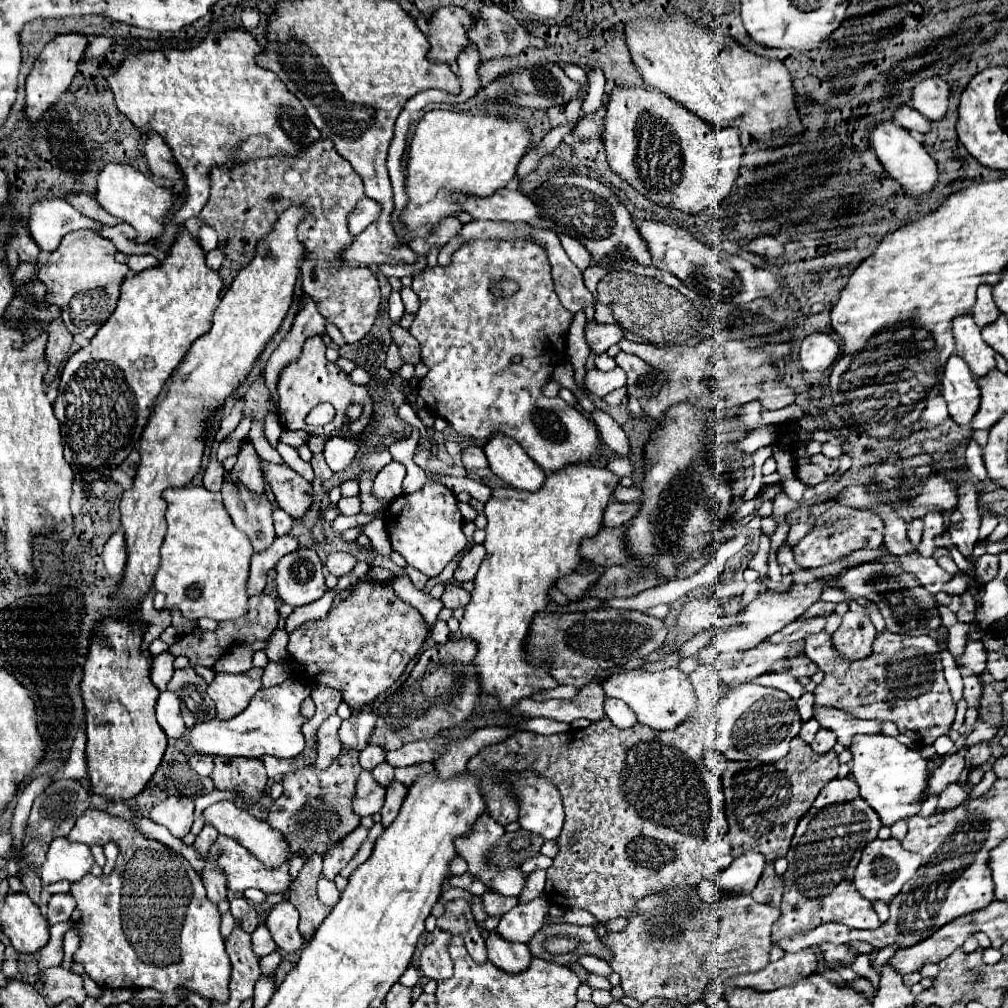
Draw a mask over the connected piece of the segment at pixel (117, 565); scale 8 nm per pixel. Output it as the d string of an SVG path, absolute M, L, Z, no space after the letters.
M116 531L108 539L104 553L102 553L102 559L104 559L104 565L110 573L110 577L120 579L122 571L124 571L124 561L128 561L128 555L124 553L124 531Z

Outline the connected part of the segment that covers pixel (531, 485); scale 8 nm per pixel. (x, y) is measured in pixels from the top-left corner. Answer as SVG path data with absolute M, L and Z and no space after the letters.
M494 435L484 453L488 457L490 469L510 487L522 491L536 491L544 485L546 473L526 455L526 451L504 435Z

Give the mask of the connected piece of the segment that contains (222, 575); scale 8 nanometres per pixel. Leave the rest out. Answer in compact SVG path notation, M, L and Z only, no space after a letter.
M186 485L180 489L164 491L168 503L168 533L160 549L160 569L154 577L154 591L166 595L166 609L178 609L188 621L198 621L200 617L210 617L216 621L238 619L248 613L248 593L246 581L250 571L250 557L254 553L252 543L246 533L234 527L230 515L224 509L220 493L212 493L204 487Z

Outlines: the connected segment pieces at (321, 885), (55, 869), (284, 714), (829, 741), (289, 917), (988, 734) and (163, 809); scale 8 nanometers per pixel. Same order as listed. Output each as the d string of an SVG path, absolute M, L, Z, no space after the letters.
M320 875L320 877L318 877L318 899L320 899L324 905L332 907L332 905L338 901L338 897L340 897L340 891L336 889L334 881L330 881L330 879L326 879L324 875Z
M58 837L50 843L46 861L40 867L42 885L50 885L64 879L70 883L80 881L90 871L92 865L94 865L94 857L88 845Z
M290 677L278 687L256 691L250 705L240 715L228 721L212 719L212 721L194 725L194 729L188 731L186 741L198 753L206 753L206 755L226 755L226 757L272 755L278 759L294 759L306 747L306 739L302 735L302 725L306 719L300 713L300 703L308 695L310 695L310 685Z
M820 729L816 733L816 739L812 743L812 749L822 755L822 753L828 753L834 745L836 745L836 735L832 731L828 731L828 729Z
M288 899L272 907L272 911L266 917L266 927L272 933L276 945L286 953L298 951L306 941L298 933L298 911Z
M977 721L976 724L976 729L966 738L966 744L968 747L983 741L991 740L999 728L1005 725L1004 722L991 725L982 721Z
M168 797L152 809L150 819L164 825L174 837L182 839L186 833L190 833L194 823L194 801L190 797Z

